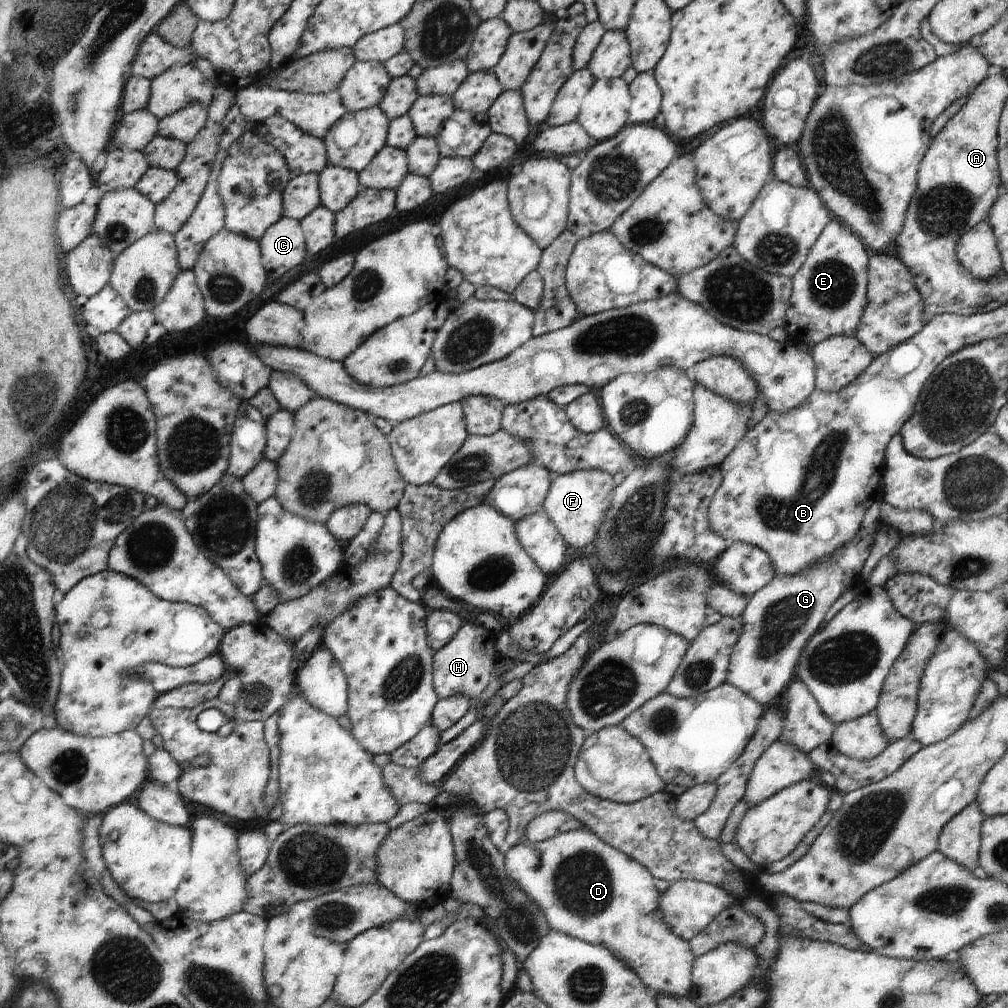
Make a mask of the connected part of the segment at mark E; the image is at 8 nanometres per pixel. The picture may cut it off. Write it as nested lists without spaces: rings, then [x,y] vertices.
[[[832,217],[810,249],[806,262],[792,278],[791,297],[785,312],[785,330],[788,334],[791,336],[795,331],[804,332],[812,346],[833,336],[856,337],[856,330],[867,305],[867,265],[870,257],[871,251],[865,243],[851,229]]]

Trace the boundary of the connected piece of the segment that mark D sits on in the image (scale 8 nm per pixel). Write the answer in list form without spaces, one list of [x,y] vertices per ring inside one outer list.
[[[588,829],[564,832],[542,842],[525,840],[522,844],[505,848],[504,854],[508,878],[544,912],[551,930],[596,946],[605,946],[630,970],[634,970],[654,994],[676,998],[688,996],[695,956],[690,950],[689,941],[672,934],[666,922],[662,922],[658,902],[660,892],[654,886],[654,877],[639,862],[606,844]]]

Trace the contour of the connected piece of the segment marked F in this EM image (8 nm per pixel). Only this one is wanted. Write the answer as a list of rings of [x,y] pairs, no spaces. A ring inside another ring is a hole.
[[[578,470],[553,475],[542,509],[569,547],[590,549],[596,540],[596,534],[614,498],[612,477],[613,475],[604,470]]]

